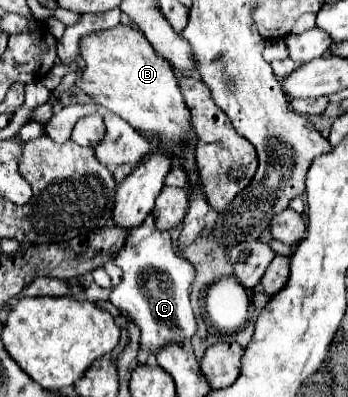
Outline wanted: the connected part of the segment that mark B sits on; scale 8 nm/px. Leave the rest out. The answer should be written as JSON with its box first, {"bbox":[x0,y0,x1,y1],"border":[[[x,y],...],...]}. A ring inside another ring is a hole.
{"bbox":[75,24,199,184],"border":[[[125,24],[91,32],[79,40],[79,54],[87,62],[87,68],[75,82],[75,88],[83,90],[95,104],[121,116],[143,134],[157,134],[161,146],[171,146],[173,152],[185,160],[185,170],[189,174],[187,184],[199,184],[193,154],[195,134],[189,108],[181,96],[169,62],[155,52],[143,32]]]}

